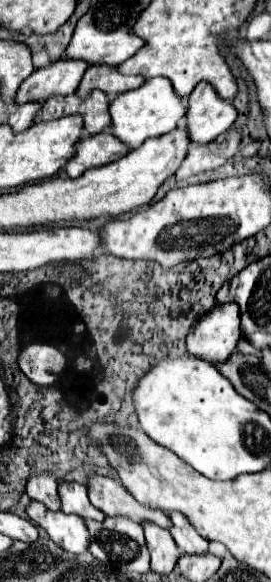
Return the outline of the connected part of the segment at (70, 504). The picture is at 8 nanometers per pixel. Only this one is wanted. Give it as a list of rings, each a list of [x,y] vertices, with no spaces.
[[[59,483],[59,497],[61,497],[61,511],[63,513],[75,513],[83,519],[95,519],[103,521],[105,515],[97,507],[89,503],[87,487],[79,483]]]

